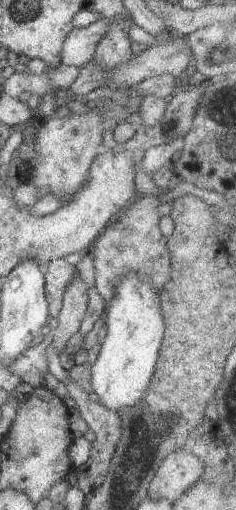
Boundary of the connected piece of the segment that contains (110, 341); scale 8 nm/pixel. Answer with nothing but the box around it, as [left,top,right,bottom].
[90,273,163,412]

